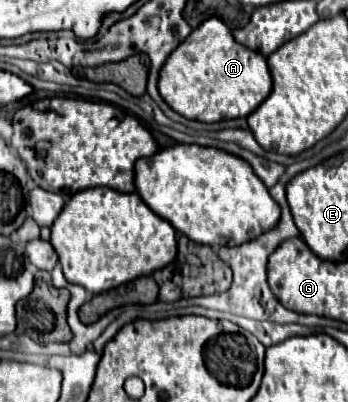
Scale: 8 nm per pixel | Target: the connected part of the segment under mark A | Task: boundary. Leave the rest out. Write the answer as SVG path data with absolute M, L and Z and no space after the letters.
M220 18L206 20L170 54L158 82L158 90L170 108L184 118L200 122L246 118L272 90L272 76L264 54L256 54L238 44Z

